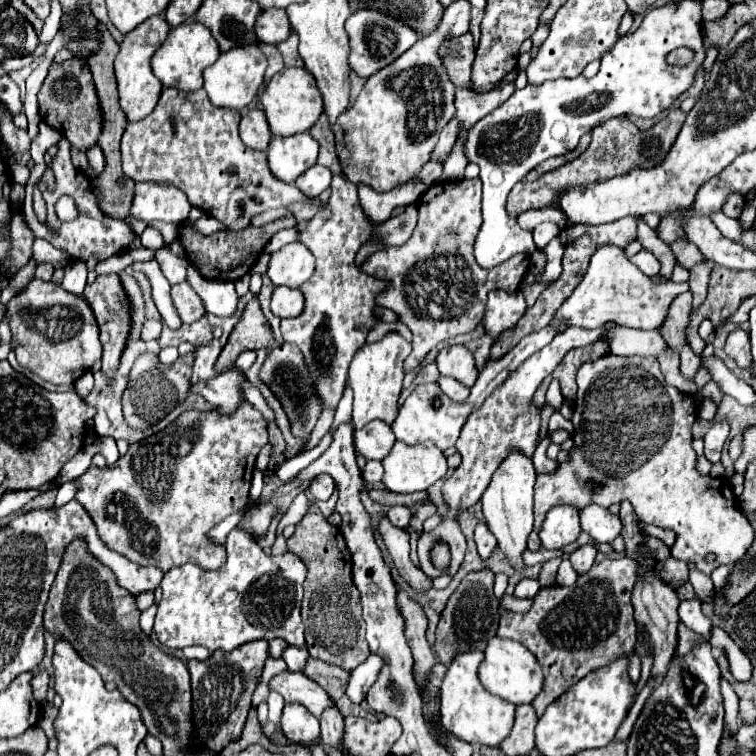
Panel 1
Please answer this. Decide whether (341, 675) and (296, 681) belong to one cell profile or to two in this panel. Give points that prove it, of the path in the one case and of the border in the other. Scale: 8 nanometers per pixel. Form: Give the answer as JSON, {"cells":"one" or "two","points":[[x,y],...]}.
{"cells":"two","points":[[304,672],[311,680],[315,680],[317,684],[320,684],[323,690],[336,701]]}

